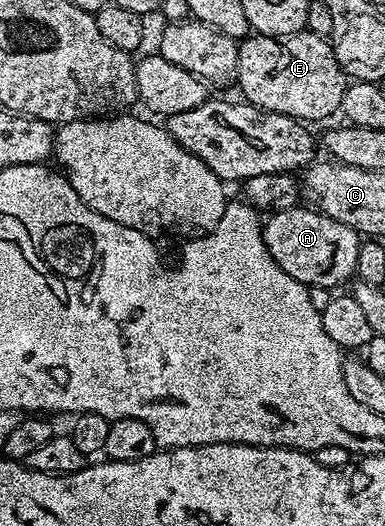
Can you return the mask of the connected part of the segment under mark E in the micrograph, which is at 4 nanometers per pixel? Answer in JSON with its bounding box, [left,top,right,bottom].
[237,29,348,124]

